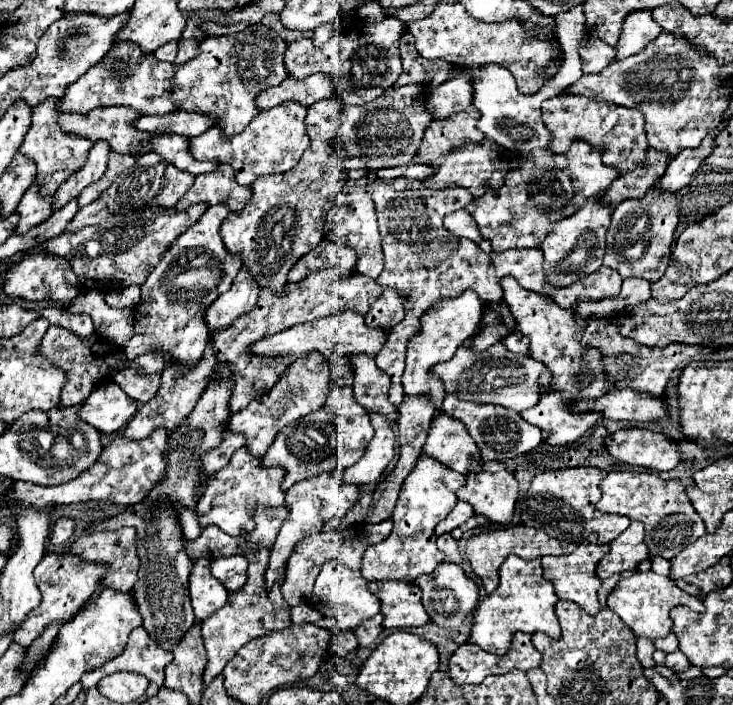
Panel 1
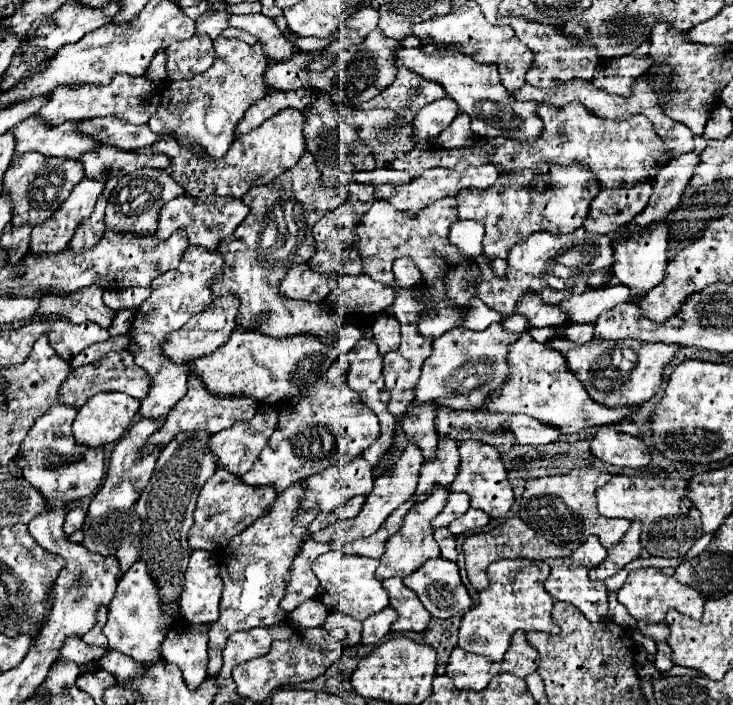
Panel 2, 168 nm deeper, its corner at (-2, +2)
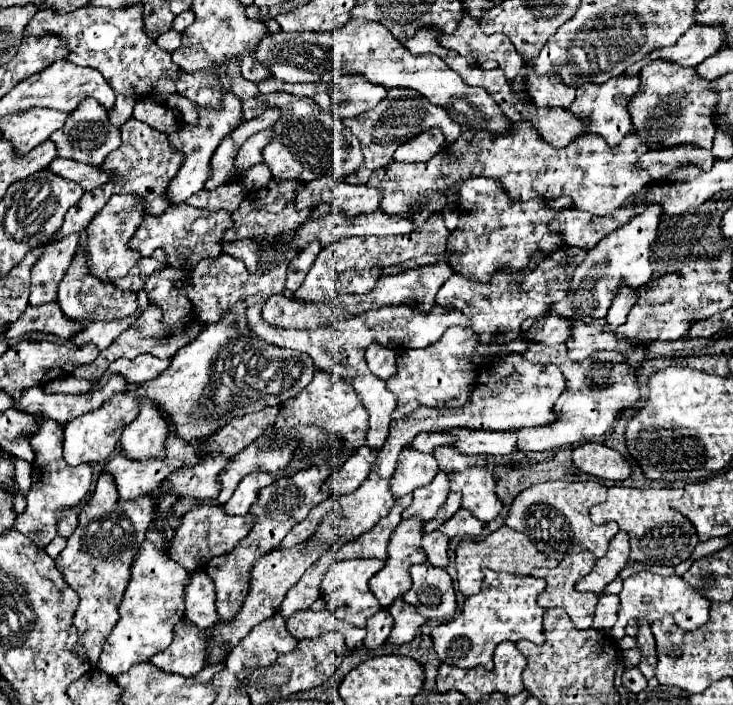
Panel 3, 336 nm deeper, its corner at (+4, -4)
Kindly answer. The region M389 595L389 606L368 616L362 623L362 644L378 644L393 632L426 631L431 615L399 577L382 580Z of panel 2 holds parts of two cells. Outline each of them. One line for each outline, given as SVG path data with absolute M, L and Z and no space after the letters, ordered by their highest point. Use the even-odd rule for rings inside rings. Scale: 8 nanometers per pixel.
M391 577L382 580L382 586L389 595L389 605L397 612L397 621L393 623L391 631L406 632L426 631L431 615L423 606L421 600L418 600L417 594L410 590L399 577Z
M392 606L368 616L362 623L362 644L378 644L386 640L391 627L397 621L398 614Z

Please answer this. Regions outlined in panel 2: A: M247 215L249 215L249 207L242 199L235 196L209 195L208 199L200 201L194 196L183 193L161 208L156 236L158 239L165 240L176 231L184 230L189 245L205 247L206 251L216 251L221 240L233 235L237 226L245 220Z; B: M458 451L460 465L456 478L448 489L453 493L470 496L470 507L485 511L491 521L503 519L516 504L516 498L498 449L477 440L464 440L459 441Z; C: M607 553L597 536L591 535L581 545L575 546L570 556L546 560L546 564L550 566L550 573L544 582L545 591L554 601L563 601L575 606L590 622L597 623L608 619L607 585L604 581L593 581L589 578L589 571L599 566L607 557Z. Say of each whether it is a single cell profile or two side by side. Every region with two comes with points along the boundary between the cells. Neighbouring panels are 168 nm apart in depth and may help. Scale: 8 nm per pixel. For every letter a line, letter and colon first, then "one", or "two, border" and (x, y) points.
A: one
B: one
C: one

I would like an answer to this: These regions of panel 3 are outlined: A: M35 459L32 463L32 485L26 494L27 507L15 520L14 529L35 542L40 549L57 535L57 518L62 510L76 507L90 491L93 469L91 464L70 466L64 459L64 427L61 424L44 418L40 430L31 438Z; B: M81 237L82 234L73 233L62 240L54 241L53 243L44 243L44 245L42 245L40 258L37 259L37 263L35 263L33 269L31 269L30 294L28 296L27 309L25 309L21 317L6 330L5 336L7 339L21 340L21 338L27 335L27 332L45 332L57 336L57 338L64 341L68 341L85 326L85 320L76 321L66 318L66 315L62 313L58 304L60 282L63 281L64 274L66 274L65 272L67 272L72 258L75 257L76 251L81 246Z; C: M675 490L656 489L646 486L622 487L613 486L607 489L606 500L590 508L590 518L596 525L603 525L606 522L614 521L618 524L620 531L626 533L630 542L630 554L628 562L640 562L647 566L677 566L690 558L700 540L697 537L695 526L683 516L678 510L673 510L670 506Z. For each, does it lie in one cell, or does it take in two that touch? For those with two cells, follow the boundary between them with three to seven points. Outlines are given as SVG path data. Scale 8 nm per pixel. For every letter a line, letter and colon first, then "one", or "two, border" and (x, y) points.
A: one
B: two, border (57, 301), (42, 304), (28, 305)
C: one

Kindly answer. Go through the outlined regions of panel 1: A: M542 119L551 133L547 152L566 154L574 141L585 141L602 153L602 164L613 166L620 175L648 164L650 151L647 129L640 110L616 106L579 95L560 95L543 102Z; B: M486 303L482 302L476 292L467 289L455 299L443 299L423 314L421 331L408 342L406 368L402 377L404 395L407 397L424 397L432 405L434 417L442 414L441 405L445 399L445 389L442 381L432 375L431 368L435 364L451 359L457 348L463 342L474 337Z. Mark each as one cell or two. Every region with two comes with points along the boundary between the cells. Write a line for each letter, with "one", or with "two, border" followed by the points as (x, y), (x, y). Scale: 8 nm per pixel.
A: one
B: one

